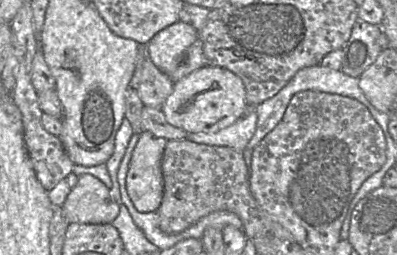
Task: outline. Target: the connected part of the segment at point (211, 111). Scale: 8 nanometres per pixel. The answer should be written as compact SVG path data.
M206 65L174 83L173 92L165 101L162 112L168 123L187 133L214 133L229 127L241 118L247 106L246 90L242 79L227 69Z

